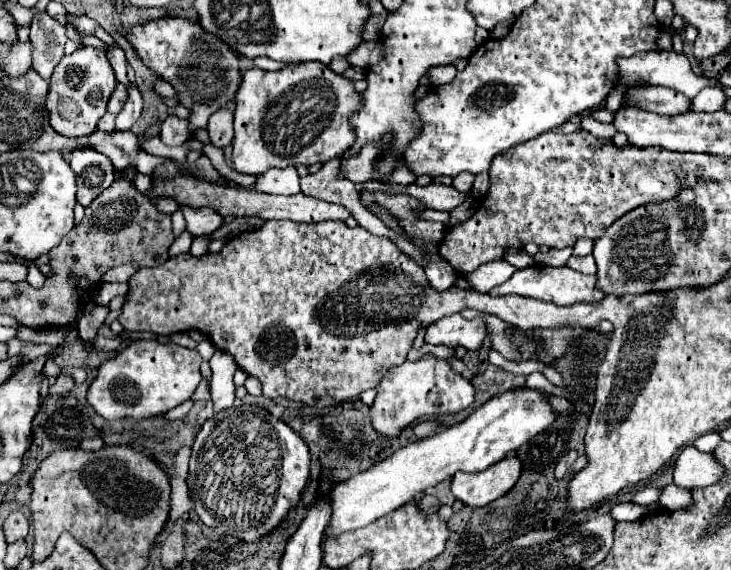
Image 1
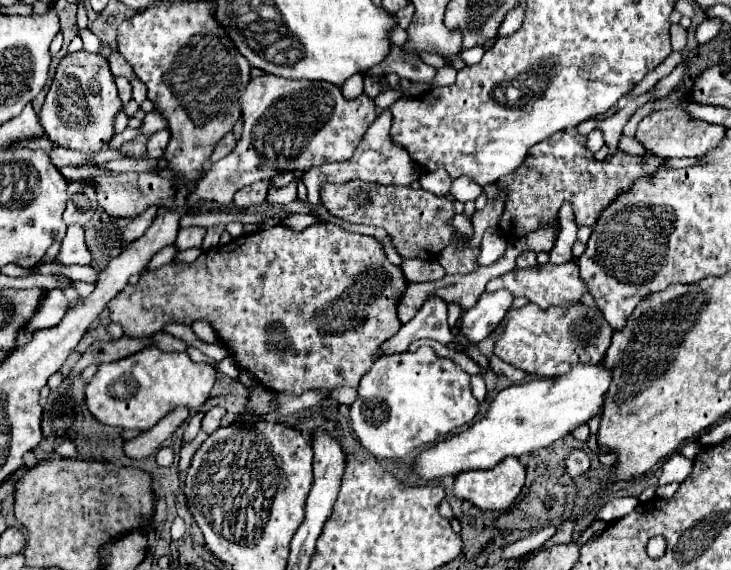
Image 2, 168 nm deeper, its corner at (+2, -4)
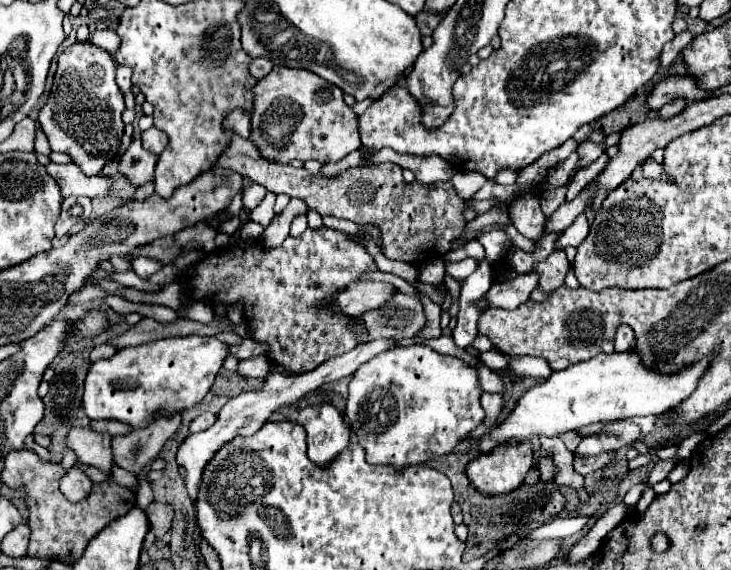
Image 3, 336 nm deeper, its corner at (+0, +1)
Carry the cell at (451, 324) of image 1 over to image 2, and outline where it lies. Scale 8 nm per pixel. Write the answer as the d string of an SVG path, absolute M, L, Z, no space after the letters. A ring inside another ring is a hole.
M498 290L494 294L484 292L484 296L480 296L478 302L464 314L464 324L460 328L462 334L472 342L484 340L492 326L504 318L512 306L512 300L514 296L508 290Z

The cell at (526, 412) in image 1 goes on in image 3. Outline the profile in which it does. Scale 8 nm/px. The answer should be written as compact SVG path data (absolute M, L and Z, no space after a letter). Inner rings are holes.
M600 353L588 361L574 363L562 371L552 371L548 379L530 387L514 405L506 421L490 429L490 433L478 439L478 451L490 453L492 449L506 445L508 441L526 441L530 437L560 437L566 431L576 431L580 427L618 421L628 417L660 415L676 407L686 399L698 385L698 379L708 367L710 357L692 363L686 371L676 375L662 375L642 367L636 353Z

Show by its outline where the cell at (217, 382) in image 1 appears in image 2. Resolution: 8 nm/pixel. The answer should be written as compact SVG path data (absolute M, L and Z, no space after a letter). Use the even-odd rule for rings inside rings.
M210 408L202 418L202 432L212 434L214 430L218 430L220 428L220 420L224 418L224 414L226 414L224 408Z

